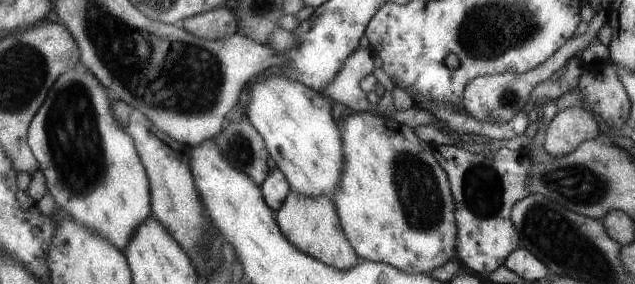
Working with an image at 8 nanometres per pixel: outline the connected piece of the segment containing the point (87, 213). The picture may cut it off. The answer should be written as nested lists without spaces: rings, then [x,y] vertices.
[[[75,68],[63,72],[32,119],[29,143],[58,207],[124,252],[139,226],[152,214],[151,182],[134,137],[112,112],[106,88],[98,77],[92,72],[80,74]]]

